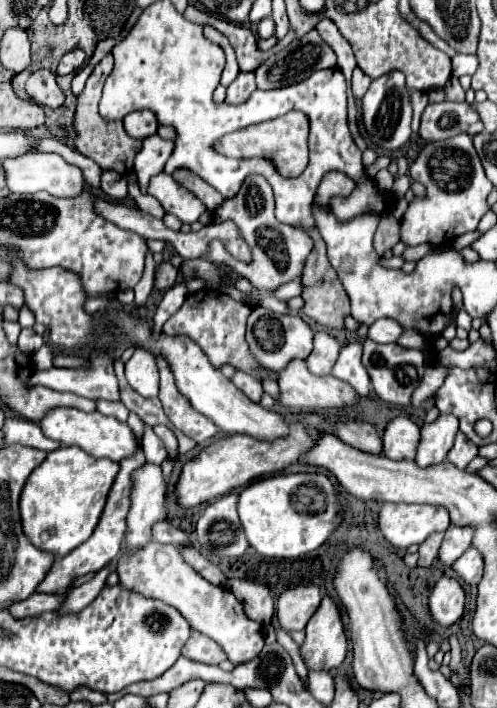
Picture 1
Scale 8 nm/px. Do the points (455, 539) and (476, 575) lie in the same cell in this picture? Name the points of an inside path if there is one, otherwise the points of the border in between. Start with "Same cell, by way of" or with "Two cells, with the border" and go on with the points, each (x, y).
Two cells, with the border (449, 570), (451, 566), (454, 564), (454, 561), (456, 561), (456, 559), (459, 559), (471, 546)

